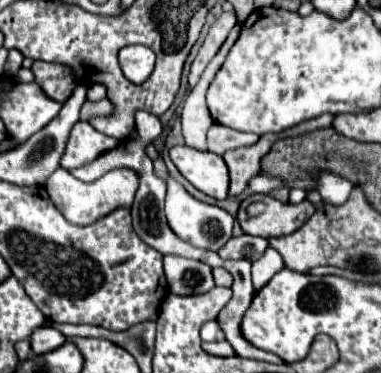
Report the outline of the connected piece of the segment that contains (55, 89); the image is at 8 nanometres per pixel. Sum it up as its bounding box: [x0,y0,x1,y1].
[32,62,76,100]

